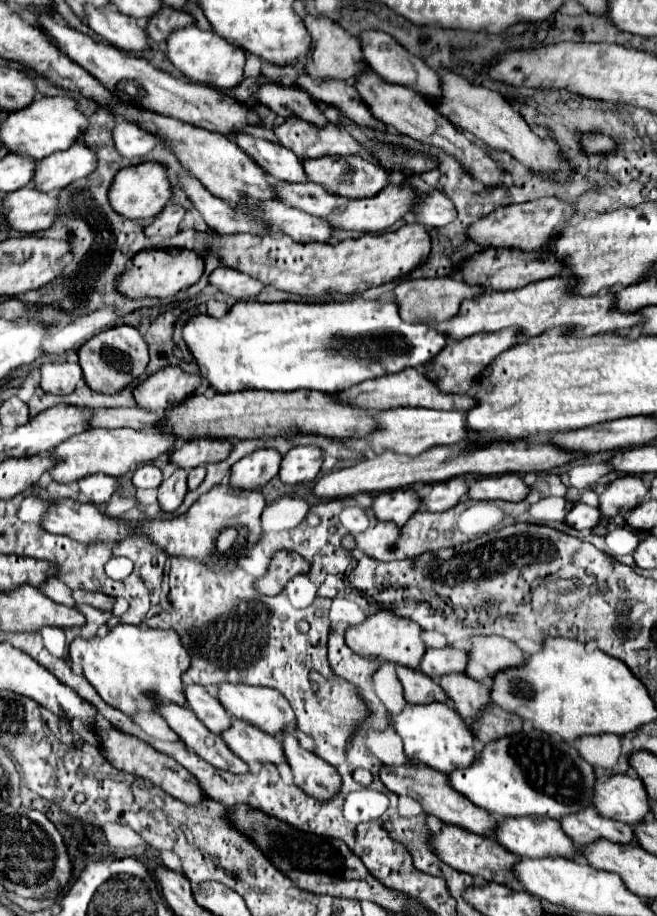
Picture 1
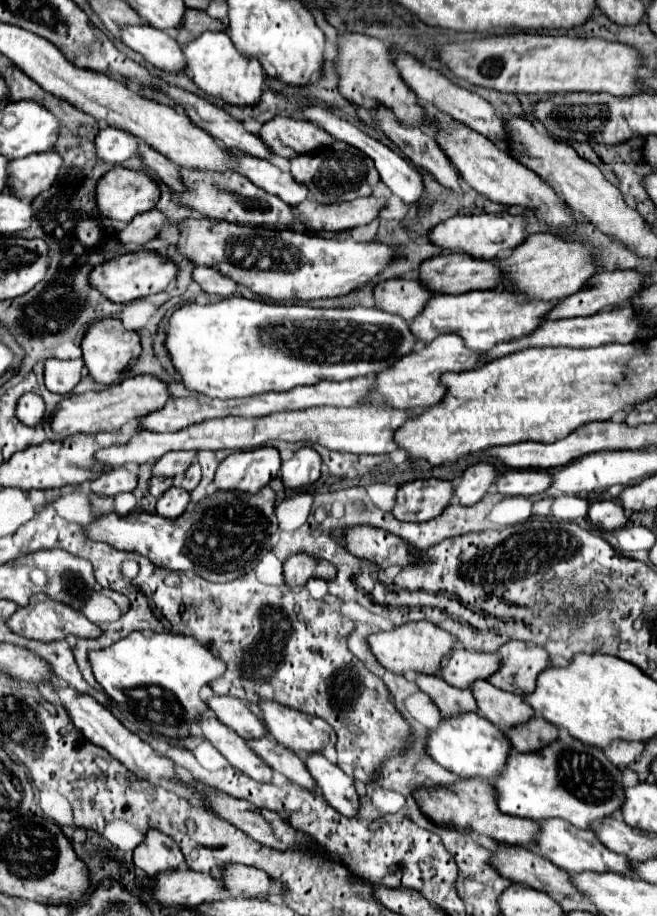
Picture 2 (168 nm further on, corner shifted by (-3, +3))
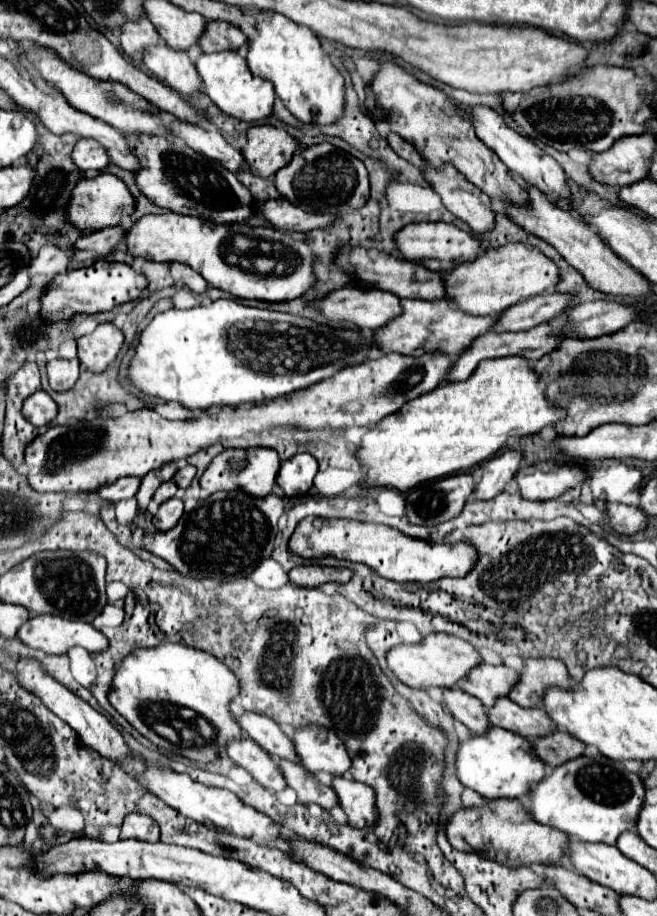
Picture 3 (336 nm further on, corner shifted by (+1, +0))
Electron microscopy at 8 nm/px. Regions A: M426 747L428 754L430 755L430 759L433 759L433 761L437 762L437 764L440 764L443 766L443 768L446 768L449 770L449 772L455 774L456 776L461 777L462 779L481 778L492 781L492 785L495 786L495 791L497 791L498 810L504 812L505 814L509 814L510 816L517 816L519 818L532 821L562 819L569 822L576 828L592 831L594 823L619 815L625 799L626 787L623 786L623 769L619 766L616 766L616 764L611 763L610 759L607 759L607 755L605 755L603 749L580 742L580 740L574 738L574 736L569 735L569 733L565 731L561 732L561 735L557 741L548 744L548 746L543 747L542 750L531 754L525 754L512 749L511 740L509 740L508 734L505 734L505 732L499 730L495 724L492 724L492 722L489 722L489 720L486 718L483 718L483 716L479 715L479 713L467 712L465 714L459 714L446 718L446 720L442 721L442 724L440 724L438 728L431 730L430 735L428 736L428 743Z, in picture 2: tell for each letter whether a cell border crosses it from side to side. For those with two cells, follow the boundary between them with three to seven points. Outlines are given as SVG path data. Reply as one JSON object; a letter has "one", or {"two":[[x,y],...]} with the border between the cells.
{"A":{"two":[[512,749],[501,773],[492,781]]}}

